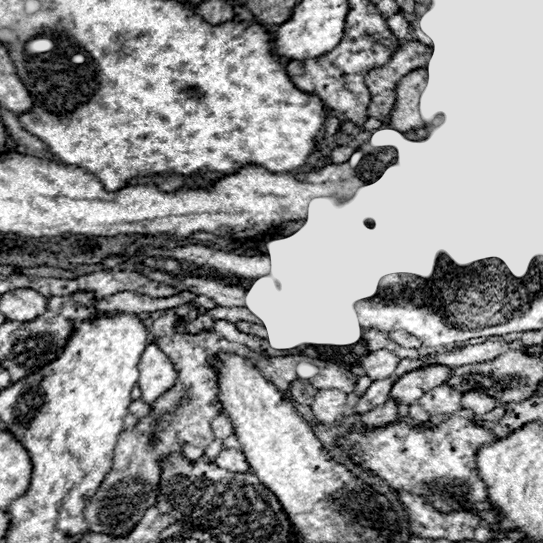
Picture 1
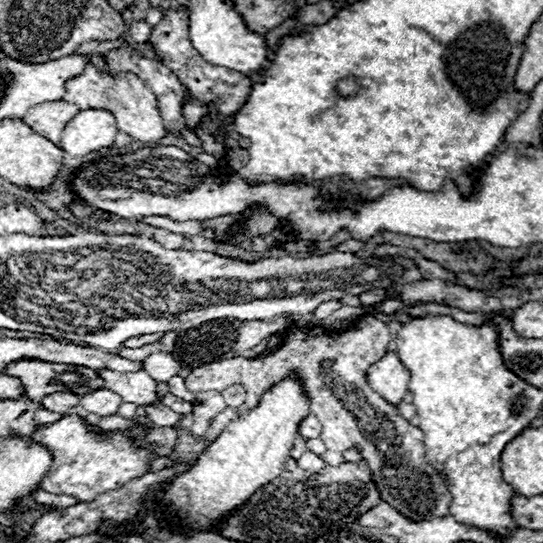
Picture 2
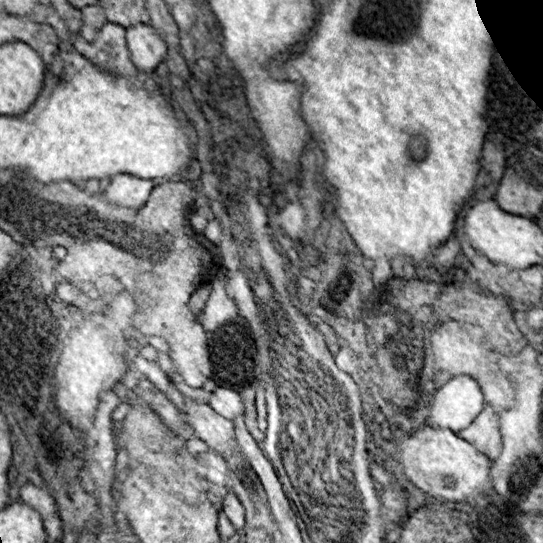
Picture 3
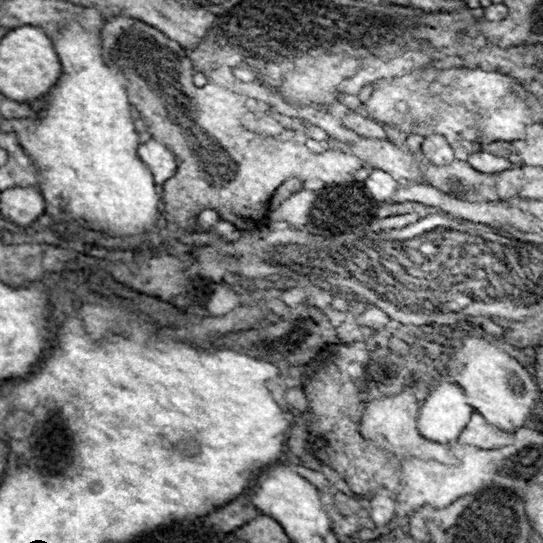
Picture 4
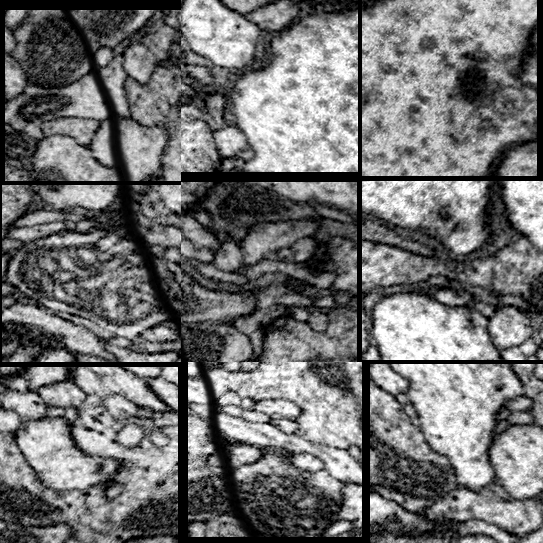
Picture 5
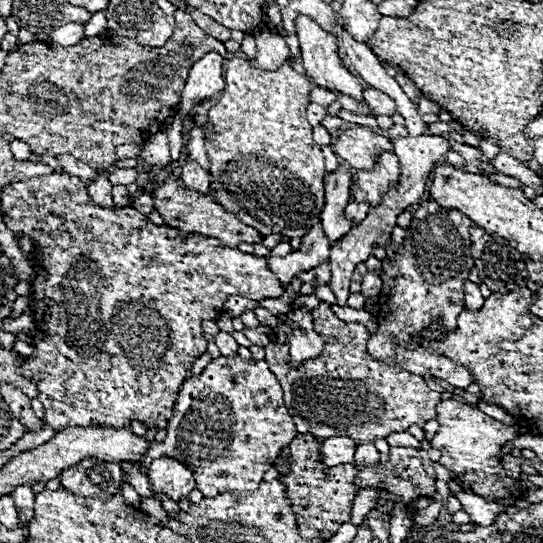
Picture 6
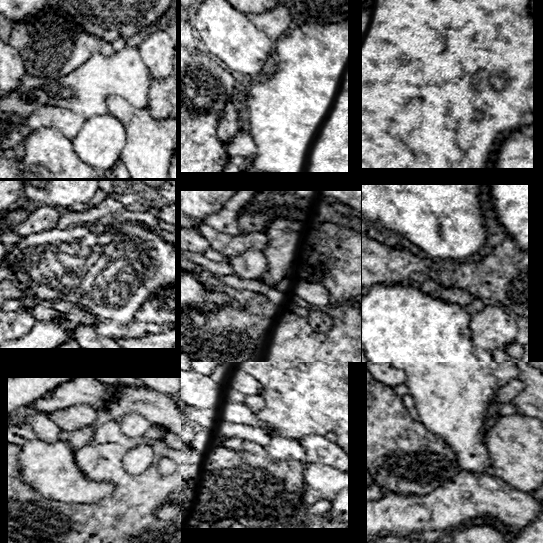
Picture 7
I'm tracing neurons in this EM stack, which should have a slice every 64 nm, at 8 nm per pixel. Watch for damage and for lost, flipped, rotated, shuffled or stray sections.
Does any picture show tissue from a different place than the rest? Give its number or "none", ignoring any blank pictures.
6

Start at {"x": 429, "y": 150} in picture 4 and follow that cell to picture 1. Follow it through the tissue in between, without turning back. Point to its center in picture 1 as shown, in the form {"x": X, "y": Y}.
{"x": 443, "y": 400}

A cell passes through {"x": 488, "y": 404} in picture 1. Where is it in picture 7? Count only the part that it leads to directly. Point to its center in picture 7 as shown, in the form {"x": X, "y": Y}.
{"x": 83, "y": 416}

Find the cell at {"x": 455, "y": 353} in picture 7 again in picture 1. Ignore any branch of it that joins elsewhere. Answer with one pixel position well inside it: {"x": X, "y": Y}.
{"x": 74, "y": 413}

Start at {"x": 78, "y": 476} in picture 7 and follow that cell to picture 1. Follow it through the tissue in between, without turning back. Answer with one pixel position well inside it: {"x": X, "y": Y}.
{"x": 437, "y": 465}

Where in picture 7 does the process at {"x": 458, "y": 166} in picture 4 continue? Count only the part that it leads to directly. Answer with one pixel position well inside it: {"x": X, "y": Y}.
{"x": 163, "y": 411}

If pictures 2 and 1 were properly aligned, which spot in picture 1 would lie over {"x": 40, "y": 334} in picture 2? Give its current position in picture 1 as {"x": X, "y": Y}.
{"x": 500, "y": 333}

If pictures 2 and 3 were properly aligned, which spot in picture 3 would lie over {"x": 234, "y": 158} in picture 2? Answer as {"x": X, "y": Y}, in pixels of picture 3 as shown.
{"x": 399, "y": 281}

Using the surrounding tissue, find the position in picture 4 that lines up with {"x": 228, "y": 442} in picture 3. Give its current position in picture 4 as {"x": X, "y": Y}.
{"x": 420, "y": 176}

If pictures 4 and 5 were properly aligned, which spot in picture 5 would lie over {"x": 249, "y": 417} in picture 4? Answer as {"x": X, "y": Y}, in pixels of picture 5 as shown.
{"x": 268, "y": 117}

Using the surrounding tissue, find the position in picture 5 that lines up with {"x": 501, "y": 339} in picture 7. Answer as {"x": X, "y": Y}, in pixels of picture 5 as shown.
{"x": 515, "y": 343}

